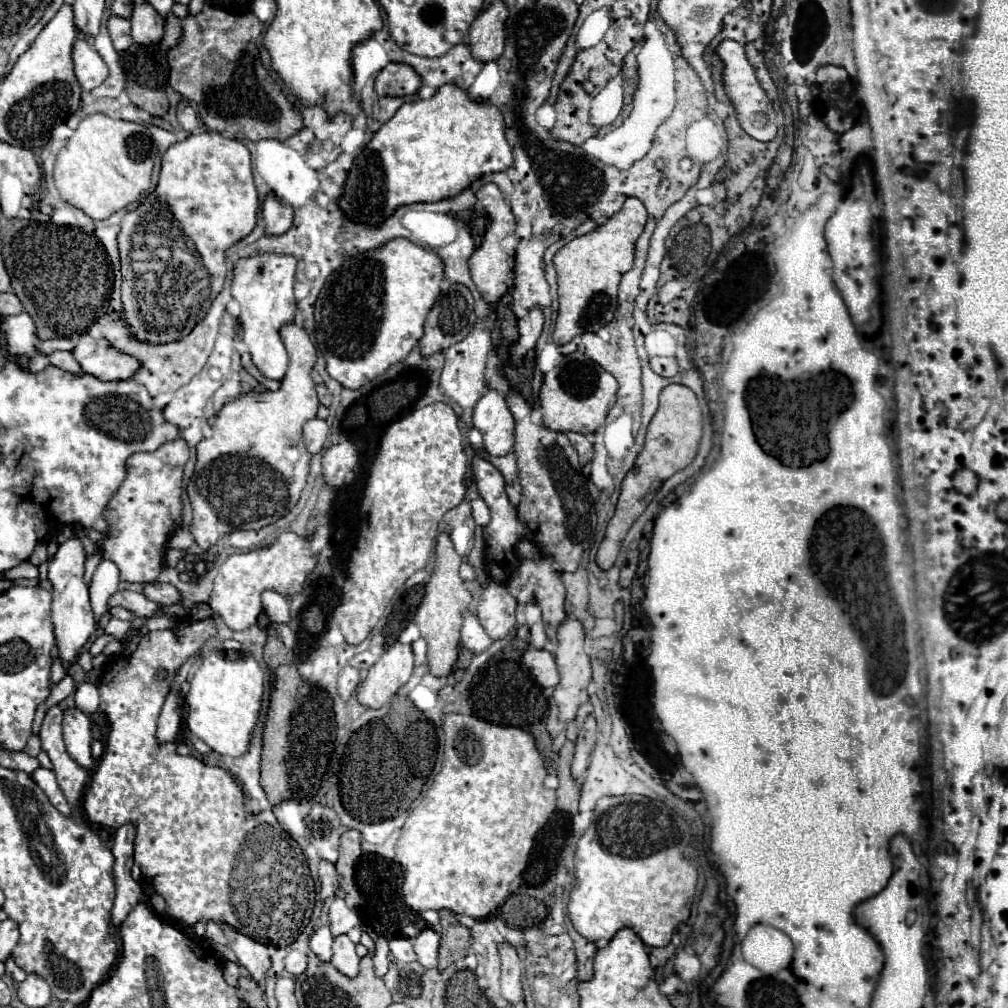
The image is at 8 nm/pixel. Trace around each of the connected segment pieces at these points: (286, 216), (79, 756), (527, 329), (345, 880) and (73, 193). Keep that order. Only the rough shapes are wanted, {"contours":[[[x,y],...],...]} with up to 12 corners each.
{"contours":[[[275,194],[263,202],[267,234],[293,224],[293,208]],[[81,710],[63,712],[69,756],[89,770],[93,738]],[[541,306],[519,320],[511,360],[521,362],[535,348],[545,324]],[[345,830],[335,864],[345,902],[357,908],[359,890],[353,886],[353,866],[361,856],[361,834]],[[91,114],[57,156],[55,188],[105,220],[151,188],[145,124]]]}

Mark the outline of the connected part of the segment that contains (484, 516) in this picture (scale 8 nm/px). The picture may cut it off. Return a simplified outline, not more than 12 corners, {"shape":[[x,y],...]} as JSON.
{"shape":[[471,500],[473,518],[479,526],[489,524],[489,510],[483,500]]}

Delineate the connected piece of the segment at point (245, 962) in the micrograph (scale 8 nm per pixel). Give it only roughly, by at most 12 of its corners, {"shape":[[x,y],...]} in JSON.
{"shape":[[221,928],[239,964],[263,984],[271,968],[267,946]]}

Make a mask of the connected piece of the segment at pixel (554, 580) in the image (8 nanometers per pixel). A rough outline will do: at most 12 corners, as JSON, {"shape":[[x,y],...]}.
{"shape":[[553,558],[521,560],[509,594],[543,610],[555,642],[565,620],[565,586]]}

